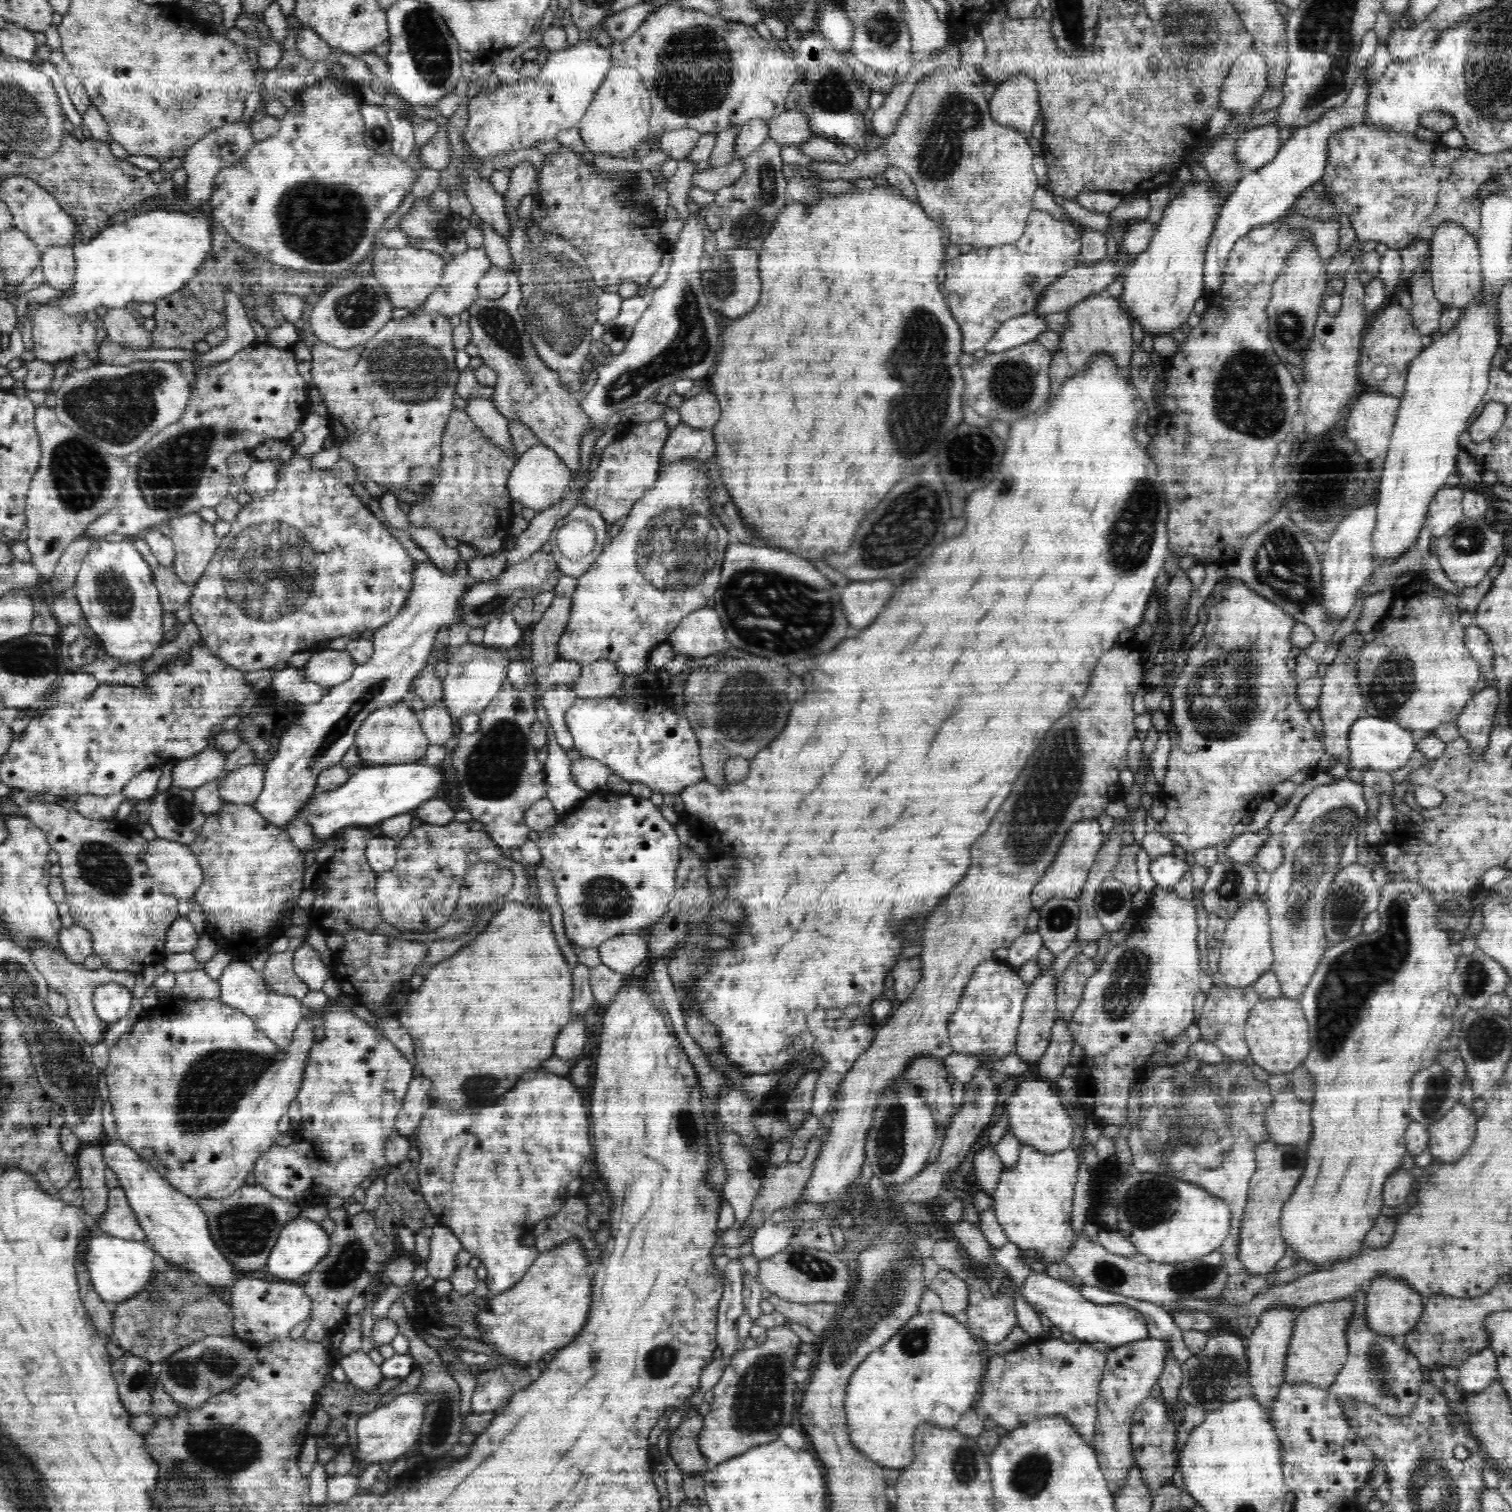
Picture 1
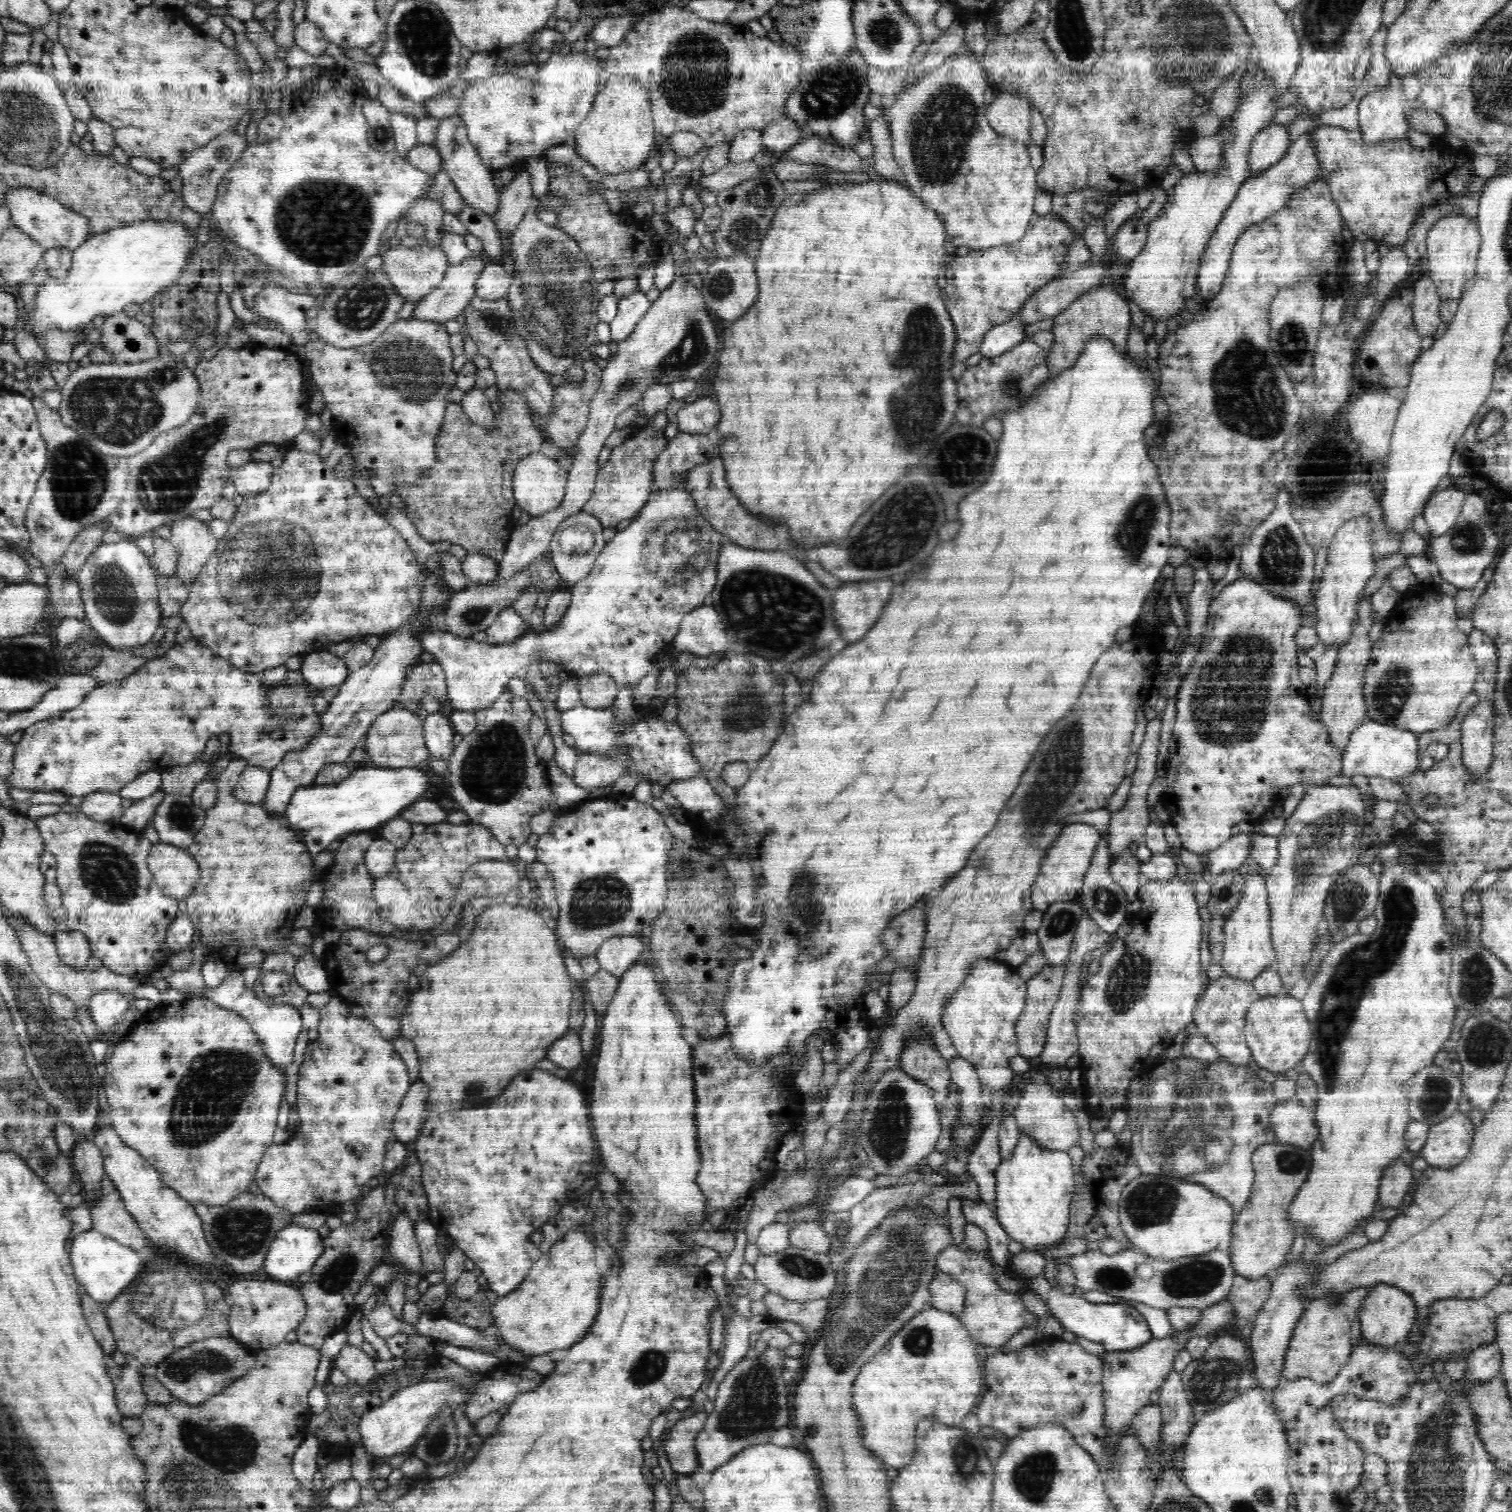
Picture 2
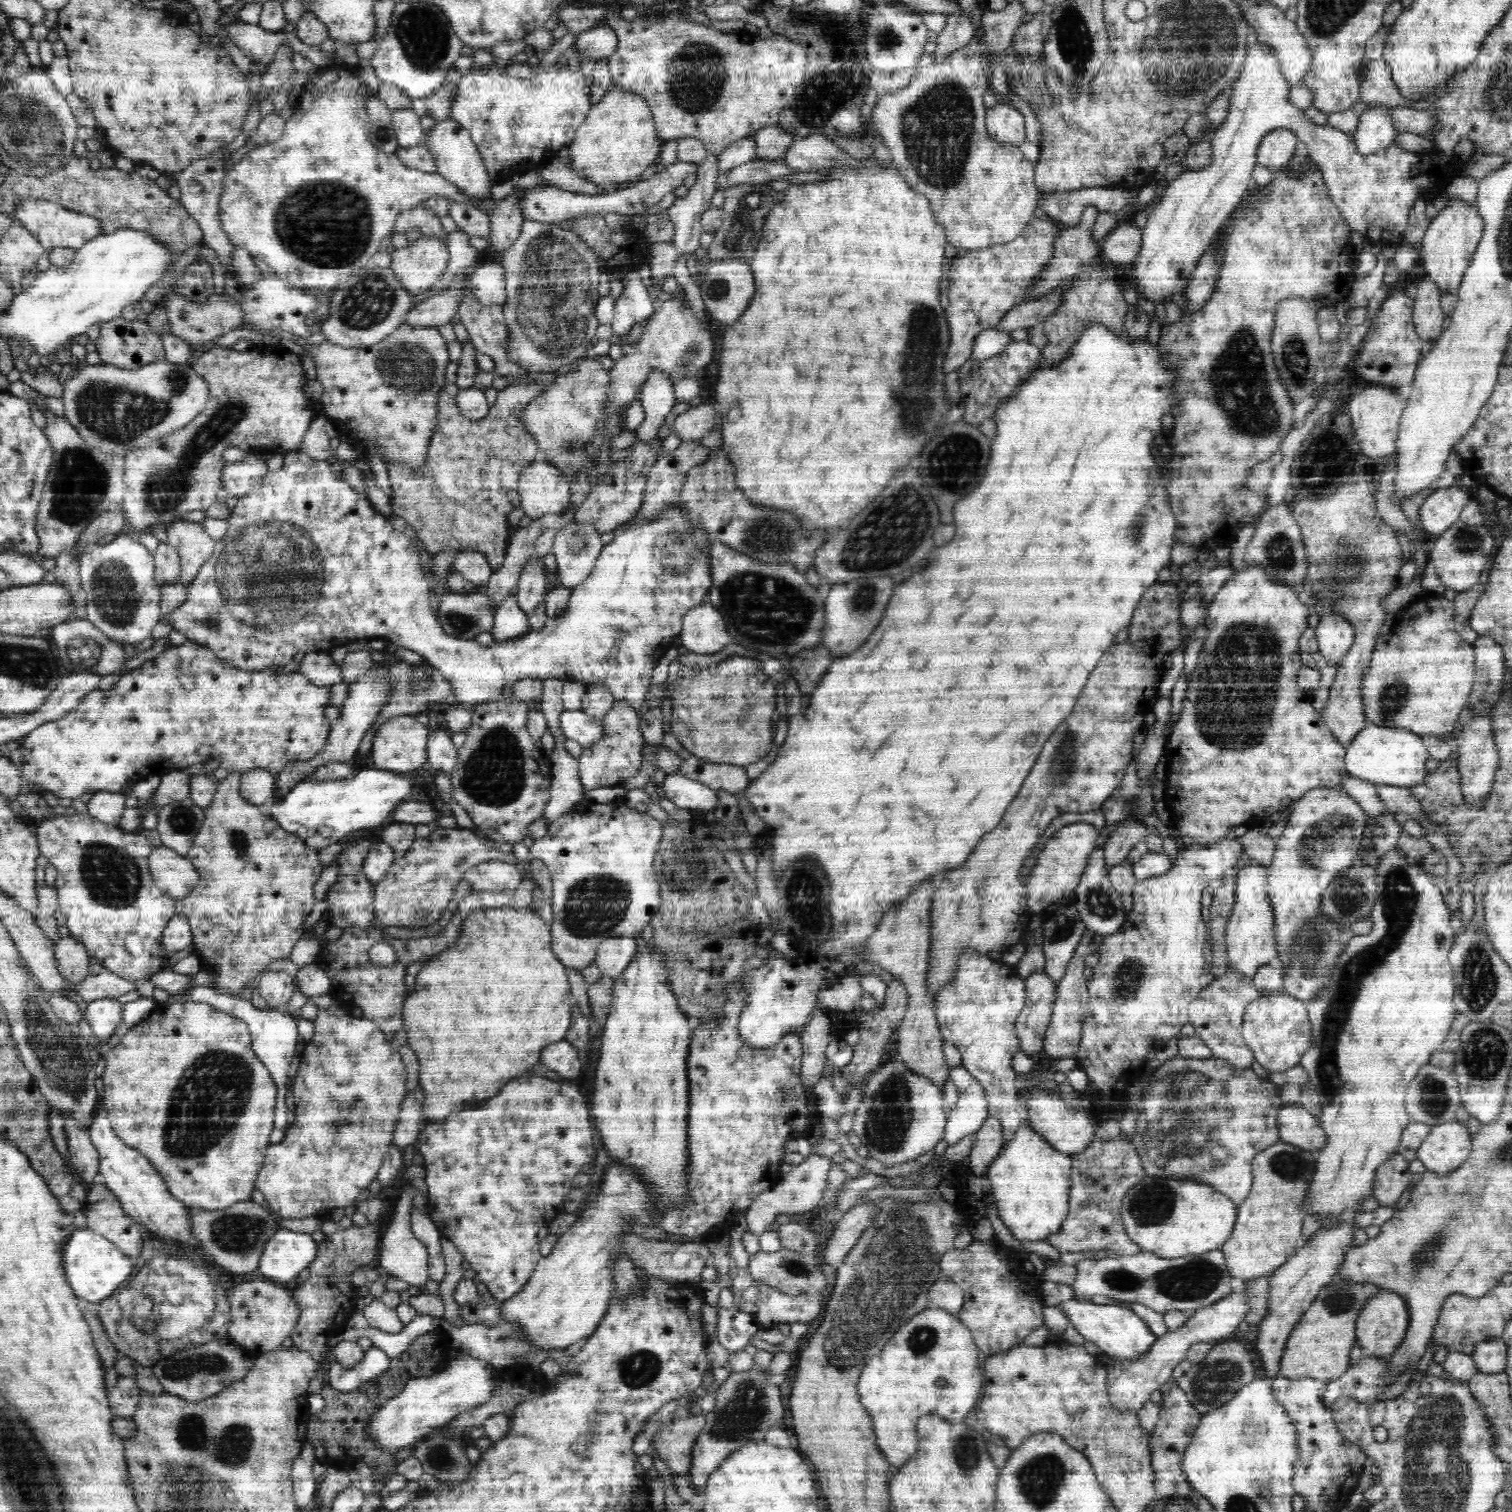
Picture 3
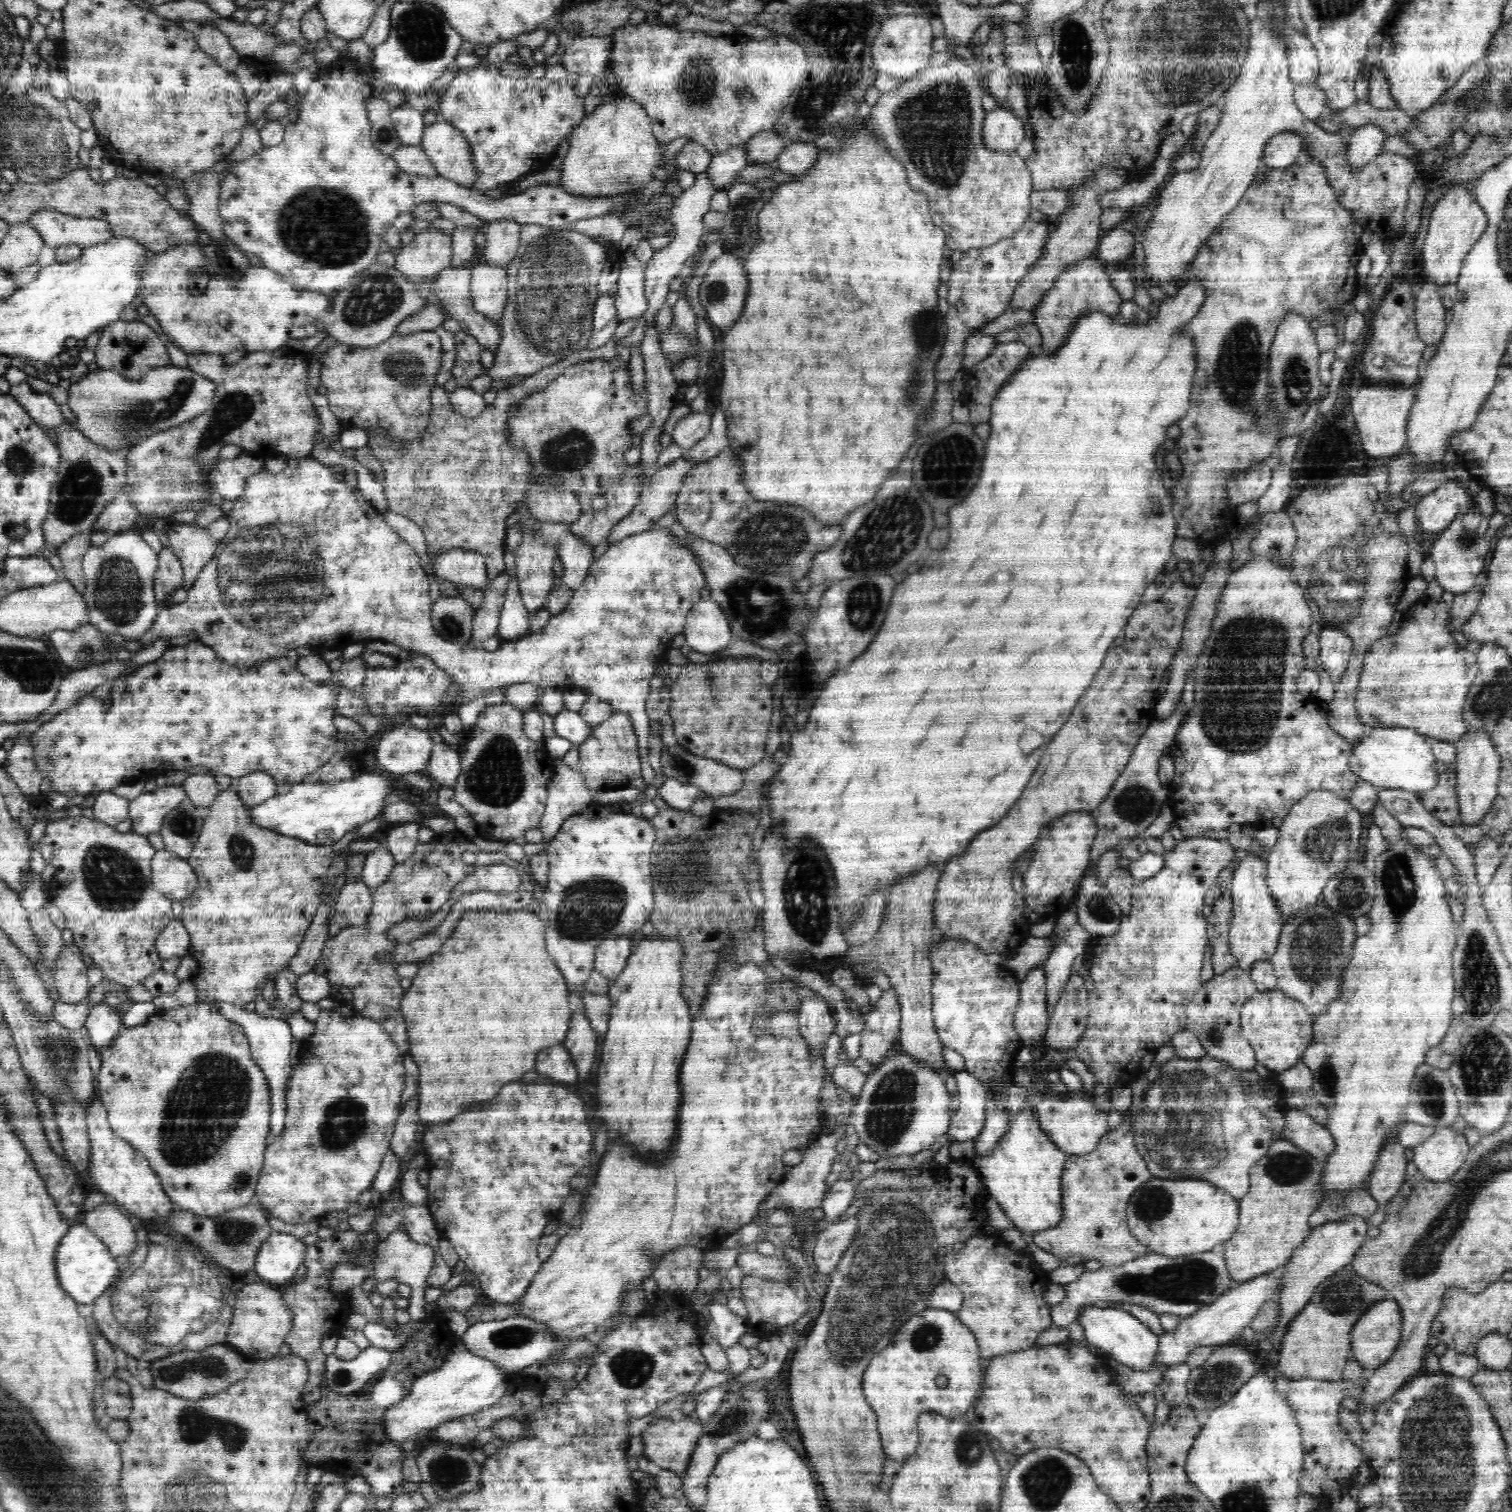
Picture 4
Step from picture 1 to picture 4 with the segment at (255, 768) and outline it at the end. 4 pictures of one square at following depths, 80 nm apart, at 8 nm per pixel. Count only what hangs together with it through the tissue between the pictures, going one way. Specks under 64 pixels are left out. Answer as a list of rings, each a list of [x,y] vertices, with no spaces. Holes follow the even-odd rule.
[[[258,770],[234,782],[234,789],[246,806],[255,807],[276,796],[276,781],[267,772]]]

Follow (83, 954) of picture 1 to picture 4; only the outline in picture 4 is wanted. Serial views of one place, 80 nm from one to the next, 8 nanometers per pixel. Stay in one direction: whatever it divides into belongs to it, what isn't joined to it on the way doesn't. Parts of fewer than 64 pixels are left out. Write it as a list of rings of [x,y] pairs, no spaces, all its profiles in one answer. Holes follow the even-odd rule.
[[[65,944],[60,958],[52,966],[57,1000],[66,1004],[85,1002],[92,986],[86,973],[88,968],[80,957],[80,949],[74,944]]]

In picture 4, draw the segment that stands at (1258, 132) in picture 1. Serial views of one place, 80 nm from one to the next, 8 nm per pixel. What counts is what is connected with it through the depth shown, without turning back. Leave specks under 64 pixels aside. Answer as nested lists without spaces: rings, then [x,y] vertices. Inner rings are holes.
[[[1279,133],[1270,138],[1262,152],[1261,166],[1269,169],[1286,169],[1296,162],[1298,154],[1306,145],[1300,136],[1292,133]]]

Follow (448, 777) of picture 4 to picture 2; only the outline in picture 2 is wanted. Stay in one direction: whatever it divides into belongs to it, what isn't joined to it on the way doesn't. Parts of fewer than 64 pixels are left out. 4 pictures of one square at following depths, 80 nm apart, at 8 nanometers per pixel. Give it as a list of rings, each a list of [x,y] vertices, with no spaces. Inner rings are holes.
[[[432,712],[423,720],[423,728],[425,744],[432,758],[449,762],[456,746],[453,743],[456,733],[450,718],[439,712]]]

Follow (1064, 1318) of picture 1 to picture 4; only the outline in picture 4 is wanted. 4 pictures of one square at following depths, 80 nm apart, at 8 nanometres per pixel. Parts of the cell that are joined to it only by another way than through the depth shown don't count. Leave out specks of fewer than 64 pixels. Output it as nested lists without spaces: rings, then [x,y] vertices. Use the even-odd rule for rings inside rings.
[[[1087,1305],[1077,1312],[1077,1319],[1084,1328],[1086,1341],[1097,1347],[1103,1357],[1111,1357],[1134,1369],[1149,1369],[1156,1356],[1159,1335],[1123,1309],[1098,1308]]]

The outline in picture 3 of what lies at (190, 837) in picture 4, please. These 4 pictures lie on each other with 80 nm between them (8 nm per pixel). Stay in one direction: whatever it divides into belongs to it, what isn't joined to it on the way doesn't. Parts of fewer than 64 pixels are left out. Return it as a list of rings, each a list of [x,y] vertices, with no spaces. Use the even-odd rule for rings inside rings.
[[[188,796],[160,808],[156,829],[164,846],[174,848],[180,856],[187,856],[204,819],[205,808],[196,806]]]

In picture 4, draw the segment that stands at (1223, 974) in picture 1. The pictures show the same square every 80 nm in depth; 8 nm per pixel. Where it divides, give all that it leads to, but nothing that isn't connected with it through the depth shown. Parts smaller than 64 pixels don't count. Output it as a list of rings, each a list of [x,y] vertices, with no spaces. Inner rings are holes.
[[[1241,854],[1240,864],[1228,884],[1233,902],[1233,917],[1229,925],[1229,950],[1236,965],[1250,972],[1254,964],[1271,960],[1275,954],[1283,926],[1280,910],[1267,885],[1267,862],[1258,855]]]

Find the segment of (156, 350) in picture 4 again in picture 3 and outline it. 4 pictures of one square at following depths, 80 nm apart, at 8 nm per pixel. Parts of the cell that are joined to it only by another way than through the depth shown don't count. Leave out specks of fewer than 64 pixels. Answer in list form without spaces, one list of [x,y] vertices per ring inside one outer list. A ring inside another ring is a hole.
[[[122,315],[101,325],[95,346],[101,364],[112,364],[118,368],[140,368],[141,365],[152,364],[153,361],[165,360],[161,336],[156,334],[147,322],[139,319],[127,320]]]

